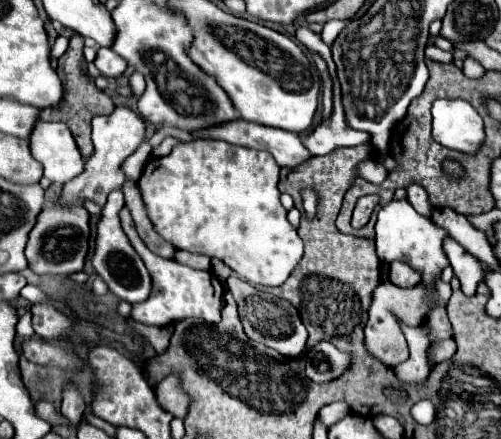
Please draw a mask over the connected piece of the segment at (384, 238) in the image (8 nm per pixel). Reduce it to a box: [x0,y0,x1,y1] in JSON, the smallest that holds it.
[374,199,448,299]

